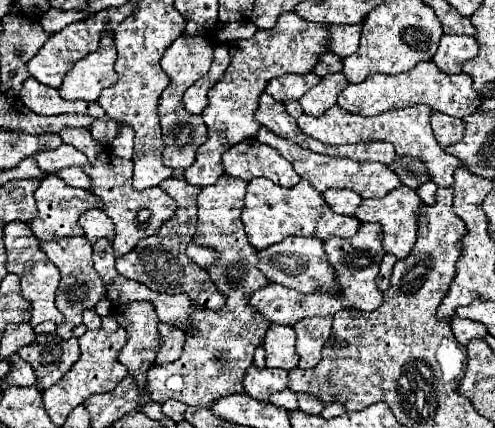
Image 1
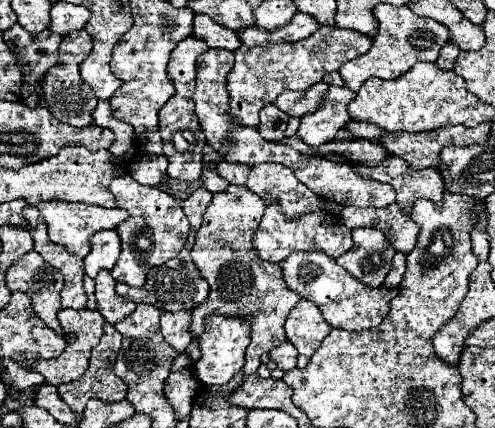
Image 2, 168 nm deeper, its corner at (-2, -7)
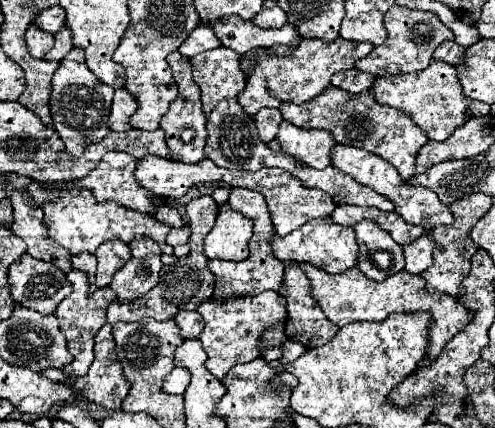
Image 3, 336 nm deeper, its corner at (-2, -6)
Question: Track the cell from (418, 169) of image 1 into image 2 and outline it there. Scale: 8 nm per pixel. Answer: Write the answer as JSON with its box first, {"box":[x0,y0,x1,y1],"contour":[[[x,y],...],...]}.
{"box":[356,156,442,212],"contour":[[[388,156],[380,166],[368,168],[368,166],[356,166],[358,172],[364,178],[380,180],[390,186],[394,186],[398,194],[398,204],[402,204],[404,212],[410,212],[412,204],[418,198],[428,198],[432,202],[442,200],[442,176],[436,168],[426,168],[414,172],[402,158],[398,156]]]}

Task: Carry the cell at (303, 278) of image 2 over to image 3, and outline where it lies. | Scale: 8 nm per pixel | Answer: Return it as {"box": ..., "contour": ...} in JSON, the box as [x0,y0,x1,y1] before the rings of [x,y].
{"box":[300,263,474,367],"contour":[[[300,263],[300,267],[306,271],[310,283],[312,283],[312,295],[320,303],[326,317],[336,323],[338,327],[344,327],[354,321],[384,321],[390,313],[416,313],[426,311],[432,315],[432,323],[428,329],[428,349],[426,357],[418,367],[426,367],[426,363],[432,363],[438,359],[442,347],[458,333],[462,331],[474,317],[472,311],[462,307],[456,297],[438,293],[434,289],[428,289],[420,275],[410,275],[408,271],[398,271],[384,279],[382,283],[366,279],[360,269],[348,269],[340,275],[328,275],[322,269],[316,269],[308,263]]]}

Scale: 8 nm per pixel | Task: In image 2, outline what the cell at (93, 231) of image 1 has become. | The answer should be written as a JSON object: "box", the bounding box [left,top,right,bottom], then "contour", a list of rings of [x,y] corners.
{"box":[84,232,120,278],"contour":[[[96,232],[90,238],[90,254],[84,258],[84,270],[90,278],[96,278],[96,274],[102,268],[112,268],[120,254],[120,238],[116,232]]]}

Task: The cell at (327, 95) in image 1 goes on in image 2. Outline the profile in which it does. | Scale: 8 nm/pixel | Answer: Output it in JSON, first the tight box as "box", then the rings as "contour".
{"box":[298,86,356,148],"contour":[[[330,86],[322,100],[322,106],[316,112],[300,118],[298,136],[314,148],[324,142],[334,140],[338,128],[342,128],[350,120],[346,104],[354,96],[356,96],[356,92],[352,92],[344,86]]]}

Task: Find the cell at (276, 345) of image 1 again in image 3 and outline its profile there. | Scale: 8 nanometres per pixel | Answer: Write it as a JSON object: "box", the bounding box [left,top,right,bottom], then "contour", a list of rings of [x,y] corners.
{"box":[280,339,306,363],"contour":[[[286,339],[282,343],[282,349],[284,349],[284,357],[280,359],[280,363],[292,363],[306,351],[306,347],[302,347],[302,343],[294,343],[290,339]]]}

